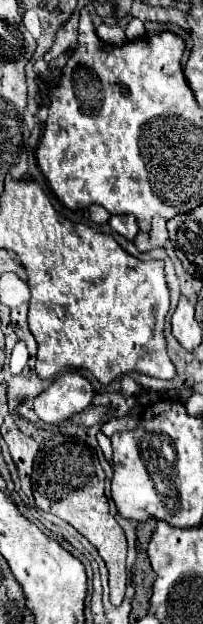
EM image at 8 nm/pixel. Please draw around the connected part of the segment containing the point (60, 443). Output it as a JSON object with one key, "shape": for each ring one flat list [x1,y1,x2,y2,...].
{"shape":[[55,434,39,448,35,456,31,484,37,508,63,518,97,548,109,570,111,602,119,606,125,598,127,586,127,540,123,528,115,522,115,518,109,512,109,504,105,498,105,474,99,464,97,452,79,438]]}

